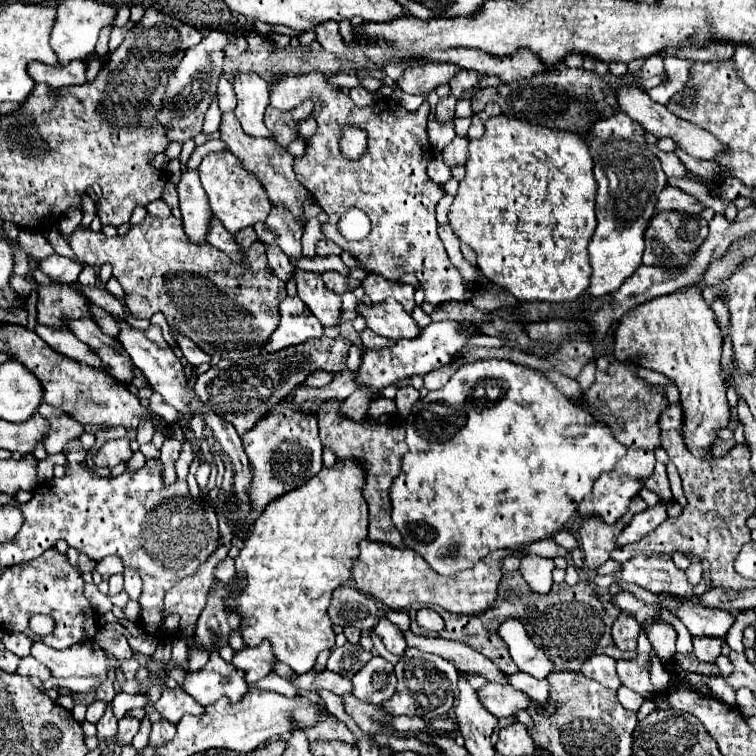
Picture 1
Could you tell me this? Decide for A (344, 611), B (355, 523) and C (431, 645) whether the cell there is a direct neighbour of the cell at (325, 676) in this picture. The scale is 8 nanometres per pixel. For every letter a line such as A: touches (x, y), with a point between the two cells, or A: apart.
A: apart
B: touches (303, 673)
C: apart

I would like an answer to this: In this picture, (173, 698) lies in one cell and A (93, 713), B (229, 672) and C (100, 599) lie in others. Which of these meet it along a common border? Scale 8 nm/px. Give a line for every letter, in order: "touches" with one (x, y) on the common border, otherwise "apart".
A: apart
B: touches (191, 696)
C: apart

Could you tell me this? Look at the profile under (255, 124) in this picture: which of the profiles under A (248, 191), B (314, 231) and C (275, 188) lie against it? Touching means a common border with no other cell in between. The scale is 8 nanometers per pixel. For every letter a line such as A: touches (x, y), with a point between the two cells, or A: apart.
A: apart
B: apart
C: touches (245, 132)

